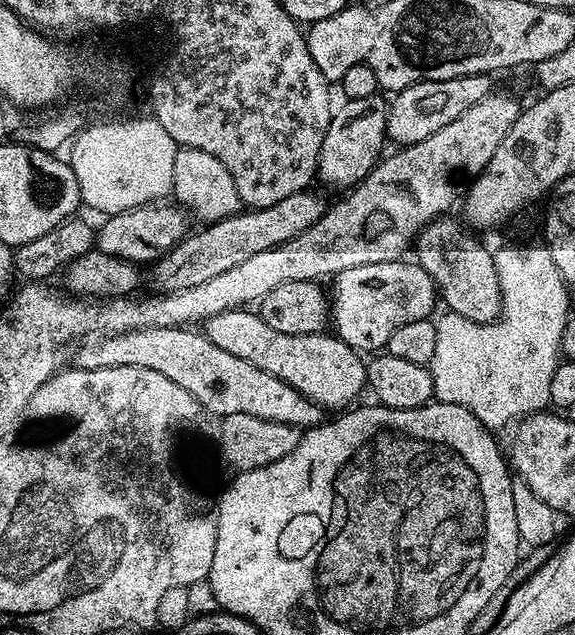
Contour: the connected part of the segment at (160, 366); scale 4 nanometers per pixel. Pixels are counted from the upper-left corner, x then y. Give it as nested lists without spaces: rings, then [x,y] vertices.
[[[183,326],[138,328],[137,330],[127,330],[121,334],[106,334],[95,340],[84,340],[75,347],[74,366],[78,370],[151,368],[153,372],[158,372],[160,375],[174,380],[174,384],[178,384],[178,388],[186,388],[186,392],[190,392],[190,396],[194,396],[194,400],[201,408],[207,413],[209,410],[210,413],[216,414],[215,416],[245,414],[301,428],[319,426],[322,421],[322,408],[319,404],[302,396],[302,392],[290,388],[290,384],[278,380],[278,376],[270,376],[270,372],[262,372],[262,368],[254,368],[254,364],[246,364],[246,360],[238,360],[238,356],[233,356],[231,352],[225,352],[223,348],[218,348],[218,344],[211,342],[203,332],[196,328]]]

